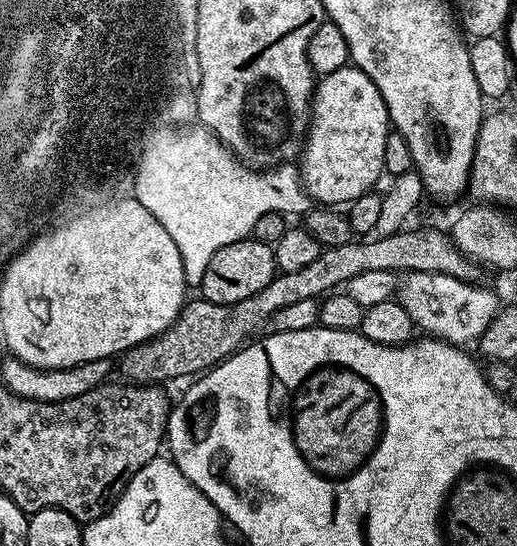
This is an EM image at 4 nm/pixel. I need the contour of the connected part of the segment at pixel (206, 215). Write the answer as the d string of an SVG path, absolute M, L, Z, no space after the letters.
M203 125L188 129L162 126L143 140L134 197L170 232L174 244L178 244L189 287L199 288L202 276L206 276L206 264L210 264L218 248L249 237L254 224L266 212L285 216L307 214L313 209L314 198L295 165L261 172L244 165Z

